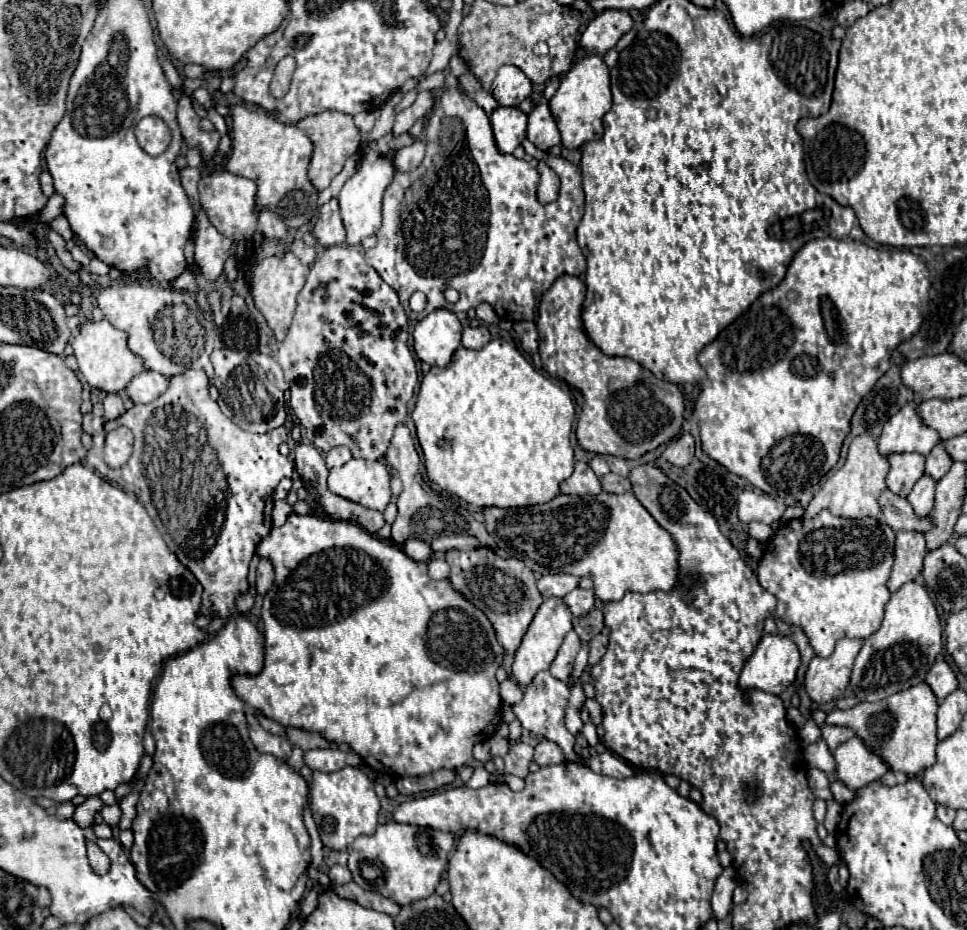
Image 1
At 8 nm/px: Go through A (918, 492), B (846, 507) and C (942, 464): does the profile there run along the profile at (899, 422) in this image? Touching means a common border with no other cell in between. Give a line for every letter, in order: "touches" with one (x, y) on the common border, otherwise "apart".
A: apart
B: touches (880, 451)
C: touches (932, 448)

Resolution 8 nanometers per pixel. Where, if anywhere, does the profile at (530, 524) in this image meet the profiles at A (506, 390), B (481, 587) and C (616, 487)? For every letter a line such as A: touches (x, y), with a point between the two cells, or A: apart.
A: touches (520, 506)
B: touches (526, 565)
C: touches (616, 493)

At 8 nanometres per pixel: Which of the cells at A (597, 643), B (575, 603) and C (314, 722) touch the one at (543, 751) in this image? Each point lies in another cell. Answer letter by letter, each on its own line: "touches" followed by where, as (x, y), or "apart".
A: apart
B: apart
C: apart

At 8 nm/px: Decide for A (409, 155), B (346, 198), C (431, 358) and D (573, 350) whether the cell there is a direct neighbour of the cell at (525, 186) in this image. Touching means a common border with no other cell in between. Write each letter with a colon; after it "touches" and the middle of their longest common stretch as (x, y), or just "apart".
A: touches (401, 171)
B: touches (381, 202)
C: touches (444, 309)
D: touches (550, 286)

